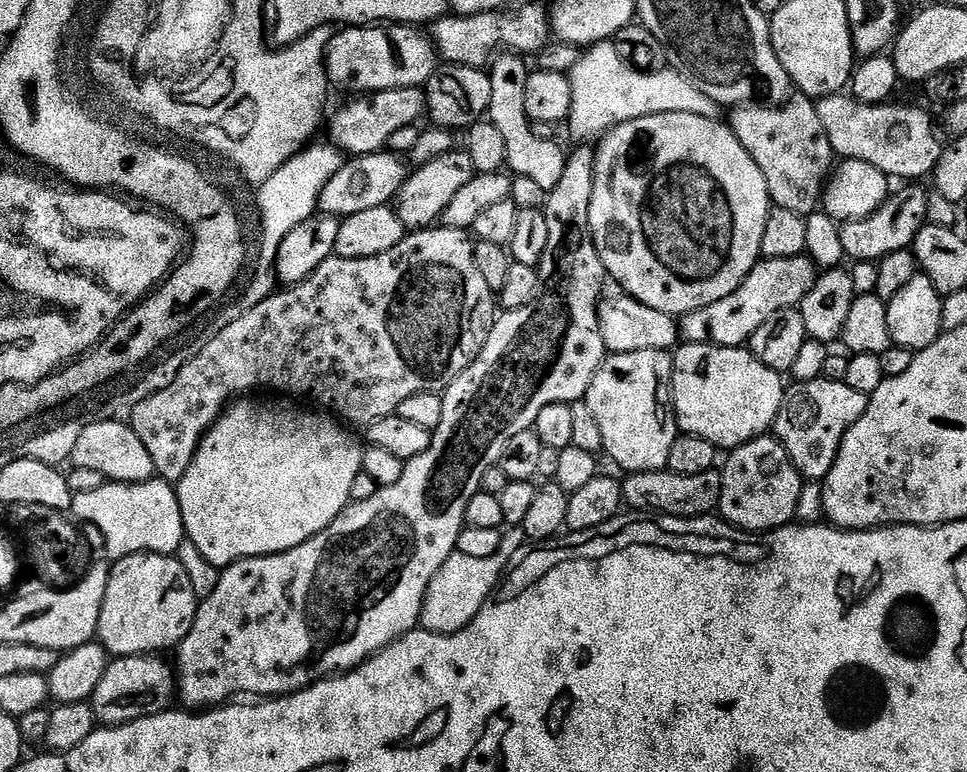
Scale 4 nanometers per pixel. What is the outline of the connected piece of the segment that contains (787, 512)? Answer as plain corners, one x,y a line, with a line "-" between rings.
775,435
756,436
750,442
731,449
727,456
728,461
725,462
724,468
722,464
722,498
718,509
719,515
732,527
753,534
774,532
776,528
791,525
796,520
798,494
802,494
805,481
794,466
794,462
790,462
790,454
786,454
786,450

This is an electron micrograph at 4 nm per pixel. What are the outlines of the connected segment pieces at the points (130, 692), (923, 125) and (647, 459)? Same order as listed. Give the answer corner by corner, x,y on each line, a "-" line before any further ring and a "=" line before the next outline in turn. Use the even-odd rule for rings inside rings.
149,654
109,659
106,674
102,674
102,682
98,682
98,690
94,690
90,703
101,725
119,726
167,712
173,707
172,700
174,704
173,665
159,655
=
841,94
819,101
816,109
822,130
826,130
826,138
830,138
830,146
837,157
868,162
889,178
897,176
903,182
920,182
923,176
924,179
931,177
945,145
940,144
937,121
936,124
932,121
927,107
911,108
908,104
896,103
863,104
851,95
=
634,350
609,355
588,387
586,397
591,412
602,430
604,452
625,473
663,472
668,467
670,446
678,435
672,407
672,356
665,350

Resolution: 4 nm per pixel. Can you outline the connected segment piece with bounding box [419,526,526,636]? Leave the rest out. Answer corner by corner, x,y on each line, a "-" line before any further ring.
512,526
504,532
504,541
500,552
494,558
470,558
467,554
453,552
446,562
434,574
430,586
424,595
424,605
420,611
419,627
425,632
433,632
439,636
449,636
460,632
482,610
482,606
496,591
506,569
509,567
512,555
519,548
525,547
526,537
523,527

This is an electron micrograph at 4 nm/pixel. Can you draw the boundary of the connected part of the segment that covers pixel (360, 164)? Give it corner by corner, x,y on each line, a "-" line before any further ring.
392,150
349,159
338,170
338,174
330,178
330,182
322,190
318,205
319,211
325,216
343,218
362,214
362,210
389,207
402,190
408,177
410,168
407,163
405,164
392,153

